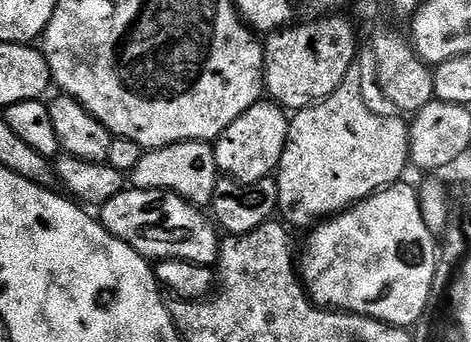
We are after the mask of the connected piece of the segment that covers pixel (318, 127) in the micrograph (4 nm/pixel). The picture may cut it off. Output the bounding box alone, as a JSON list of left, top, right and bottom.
[275,89,409,228]

